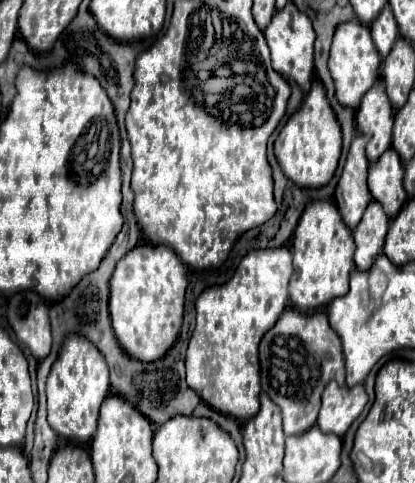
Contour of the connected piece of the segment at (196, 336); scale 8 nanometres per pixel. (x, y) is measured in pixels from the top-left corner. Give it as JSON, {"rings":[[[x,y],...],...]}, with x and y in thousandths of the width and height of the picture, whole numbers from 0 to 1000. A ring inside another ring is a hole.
{"rings":[[[694,509],[602,518],[578,538],[549,584],[530,592],[506,592],[472,617],[472,679],[448,729],[448,791],[496,836],[573,865],[578,874],[593,874],[607,857],[617,857],[617,849],[627,849],[622,712],[694,634],[694,580],[704,571],[704,559],[704,518]]]}

